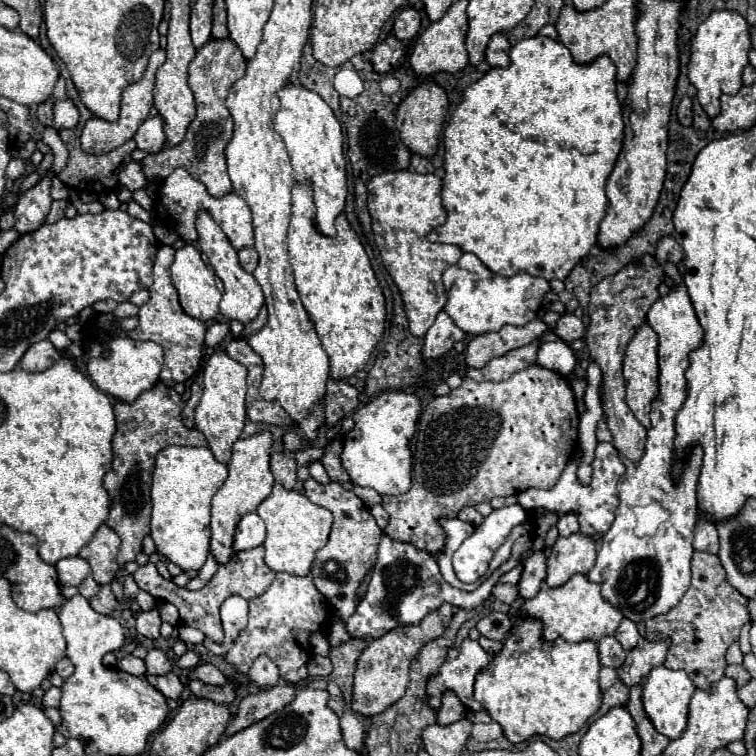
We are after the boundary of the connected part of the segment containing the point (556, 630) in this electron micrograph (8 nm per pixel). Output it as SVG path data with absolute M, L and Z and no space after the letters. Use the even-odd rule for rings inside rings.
M575 574L569 578L567 584L549 588L545 592L539 592L535 598L527 600L523 606L523 614L539 618L543 622L545 626L543 638L549 642L555 640L557 636L561 636L567 642L581 642L581 640L597 642L603 636L615 634L617 626L623 620L621 610L617 610L615 606L609 606L609 602L601 598L601 584L589 582L589 578L583 574Z

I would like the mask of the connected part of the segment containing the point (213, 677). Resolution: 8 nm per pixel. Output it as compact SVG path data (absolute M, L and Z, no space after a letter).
M201 664L195 670L189 672L189 680L199 678L205 684L213 684L213 686L223 686L227 682L227 678L213 666L213 664Z

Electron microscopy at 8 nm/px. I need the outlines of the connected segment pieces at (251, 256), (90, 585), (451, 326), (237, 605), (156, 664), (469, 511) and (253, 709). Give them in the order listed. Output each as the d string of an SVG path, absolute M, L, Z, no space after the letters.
M243 248L239 252L239 262L241 262L243 270L251 274L257 268L257 250L255 248Z
M87 576L87 578L81 582L81 586L79 586L79 594L81 594L83 598L87 598L87 600L91 600L91 598L97 594L97 590L99 590L99 584L93 580L93 576Z
M439 312L437 320L433 322L433 326L425 334L423 356L425 358L439 358L453 348L455 340L465 340L465 338L467 338L467 334L459 326L455 326L455 322L449 318L449 314Z
M231 596L223 602L221 608L221 620L223 620L223 628L225 628L225 642L223 644L215 644L211 640L205 640L203 646L207 650L211 650L217 656L223 656L231 650L233 642L237 640L239 632L247 626L247 600L241 596Z
M149 650L145 664L147 664L149 676L163 676L163 674L171 672L171 662L167 660L165 652L161 652L161 650Z
M471 506L461 508L461 510L459 510L459 514L457 514L457 518L461 518L463 522L469 522L469 524L473 524L473 526L477 526L477 524L481 524L481 522L483 522L483 516L481 516L475 508L471 508Z
M277 684L273 688L259 690L257 694L245 696L239 704L239 710L237 710L235 718L231 718L231 722L227 724L227 728L223 732L223 738L233 736L235 732L239 732L239 730L267 718L269 714L285 708L293 698L295 698L295 688L291 684L287 684L287 686Z

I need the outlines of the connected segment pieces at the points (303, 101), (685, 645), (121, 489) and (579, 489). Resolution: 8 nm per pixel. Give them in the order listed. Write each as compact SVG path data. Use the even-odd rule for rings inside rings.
M291 84L277 92L281 106L275 114L275 130L283 138L295 182L311 182L313 184L313 200L315 200L315 228L325 236L335 236L335 218L345 208L347 196L347 174L345 174L345 156L343 156L343 132L341 124L333 116L333 110L325 104L325 100L305 90L299 84Z
M695 552L693 554L693 580L689 590L683 594L681 602L669 610L669 614L659 614L645 622L647 640L665 640L671 638L671 648L665 660L667 668L681 668L689 674L697 688L707 688L713 682L719 682L725 674L725 650L731 642L739 640L743 624L749 622L747 598L737 594L725 578L725 568L721 566L715 554Z
M157 382L151 390L143 392L135 402L117 402L115 404L115 420L117 432L113 436L113 466L103 478L103 488L111 496L111 512L109 520L105 522L113 528L119 538L119 556L117 562L125 566L133 562L135 556L141 552L143 538L149 534L149 520L151 520L151 474L155 466L155 456L169 444L179 446L207 446L205 436L197 428L185 428L181 422L183 400L173 390L167 388L163 382Z
M599 442L597 444L597 450L595 450L595 460L593 460L593 480L591 484L583 486L579 484L575 472L577 472L577 462L579 458L571 460L567 464L567 468L563 470L559 482L551 488L551 490L539 490L539 488L529 488L525 492L521 492L517 496L519 504L527 510L527 512L533 512L537 508L543 508L543 510L553 510L553 512L577 512L579 514L579 526L581 526L581 532L585 536L591 536L591 538L597 538L599 534L605 534L609 530L609 526L613 524L613 518L615 518L615 510L619 506L619 492L617 492L617 482L619 478L625 474L625 464L621 462L621 456L619 452L615 450L613 444L607 444L607 442Z

